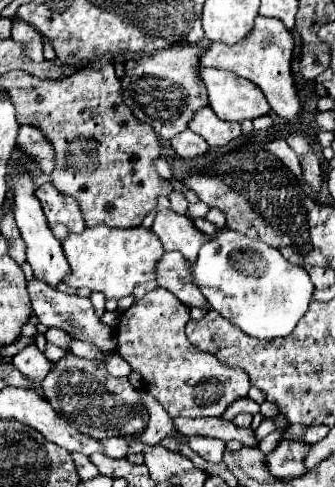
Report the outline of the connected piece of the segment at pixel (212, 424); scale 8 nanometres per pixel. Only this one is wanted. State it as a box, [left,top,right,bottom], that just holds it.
[175,418,259,448]

